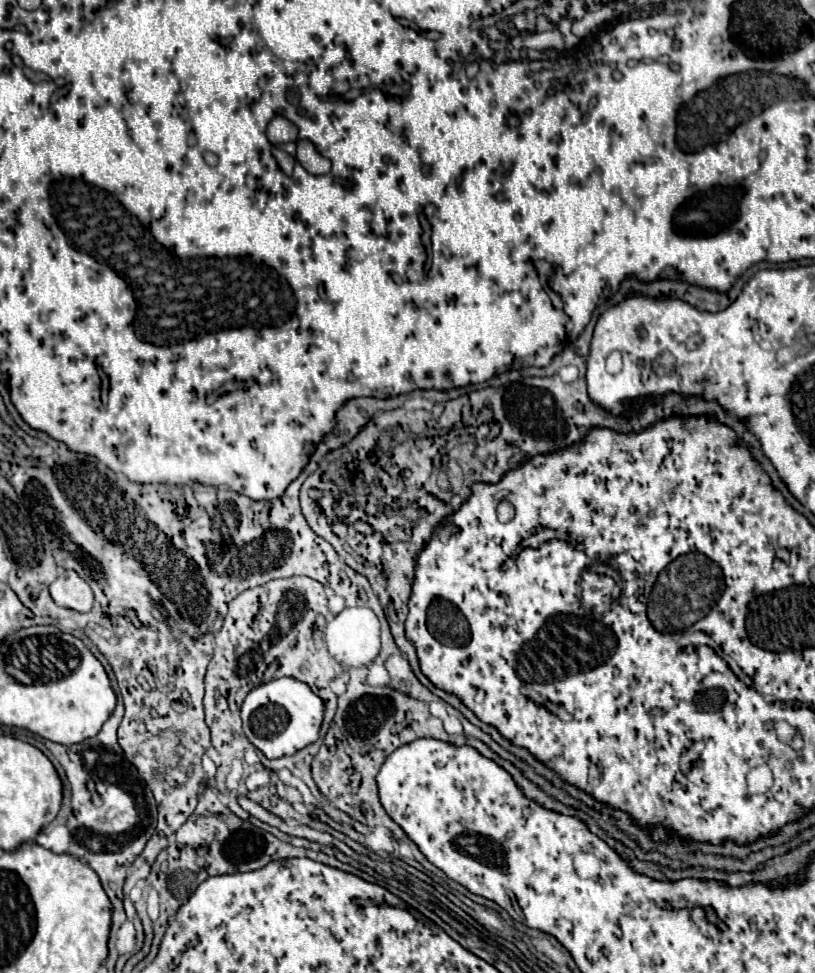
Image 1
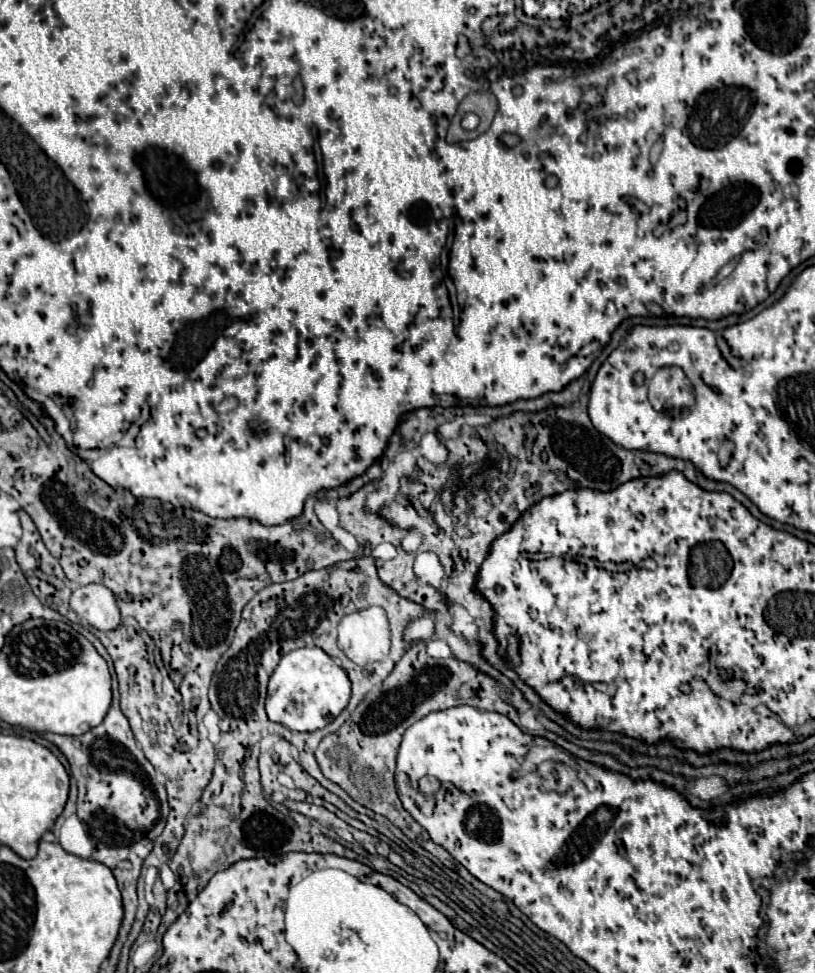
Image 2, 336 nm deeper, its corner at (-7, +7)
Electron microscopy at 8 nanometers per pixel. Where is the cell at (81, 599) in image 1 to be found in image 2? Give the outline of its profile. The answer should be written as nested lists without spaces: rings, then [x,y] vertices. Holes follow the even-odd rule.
[[[99,583],[83,585],[71,595],[71,609],[77,617],[95,629],[109,631],[119,625],[119,607],[115,595]]]

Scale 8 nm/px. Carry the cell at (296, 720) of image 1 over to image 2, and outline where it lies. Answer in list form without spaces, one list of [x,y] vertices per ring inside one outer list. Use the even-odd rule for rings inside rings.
[[[301,647],[287,653],[275,667],[269,687],[265,711],[275,723],[289,727],[291,731],[317,731],[331,723],[349,703],[351,683],[347,673],[319,647]]]

